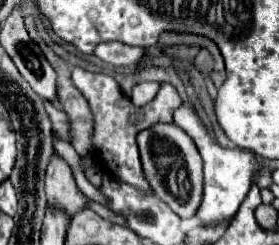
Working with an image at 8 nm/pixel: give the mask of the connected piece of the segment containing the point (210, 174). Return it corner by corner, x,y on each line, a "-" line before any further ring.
182,104
177,108
176,112
173,113
173,120
198,144
200,156
204,160
204,200
200,204
198,218
204,224
216,224
216,222
234,218
234,214
238,212
238,206
242,204
248,190
252,188
254,176
260,172
260,156
256,156
254,152
242,150
242,148
238,148
238,150
220,148
206,134
206,128
200,124
200,118
198,118
194,108
189,105

